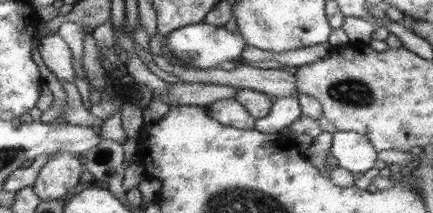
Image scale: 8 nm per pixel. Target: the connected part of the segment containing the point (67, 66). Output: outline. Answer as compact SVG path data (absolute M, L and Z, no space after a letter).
M45 34L38 37L37 51L45 67L58 79L73 82L75 79L71 51L65 41L55 34Z

